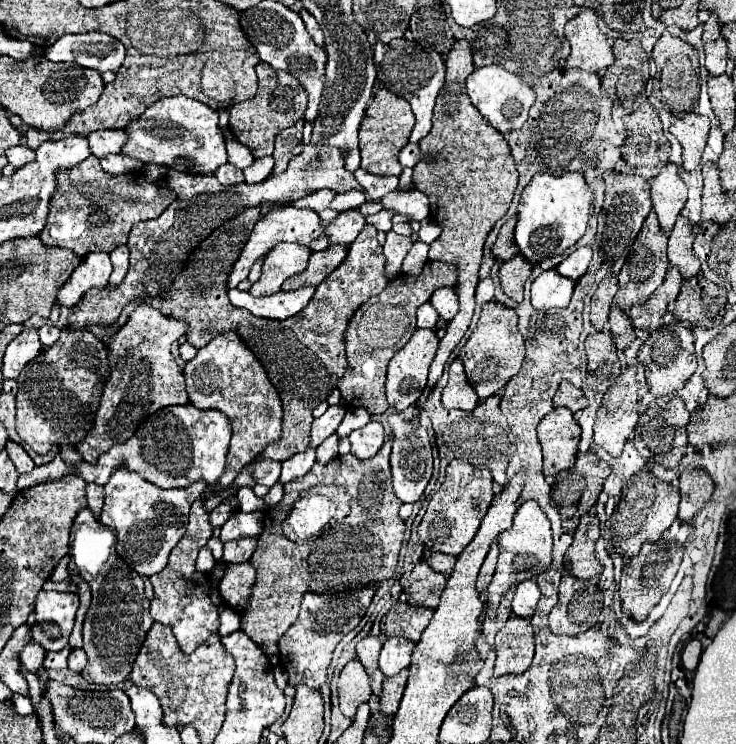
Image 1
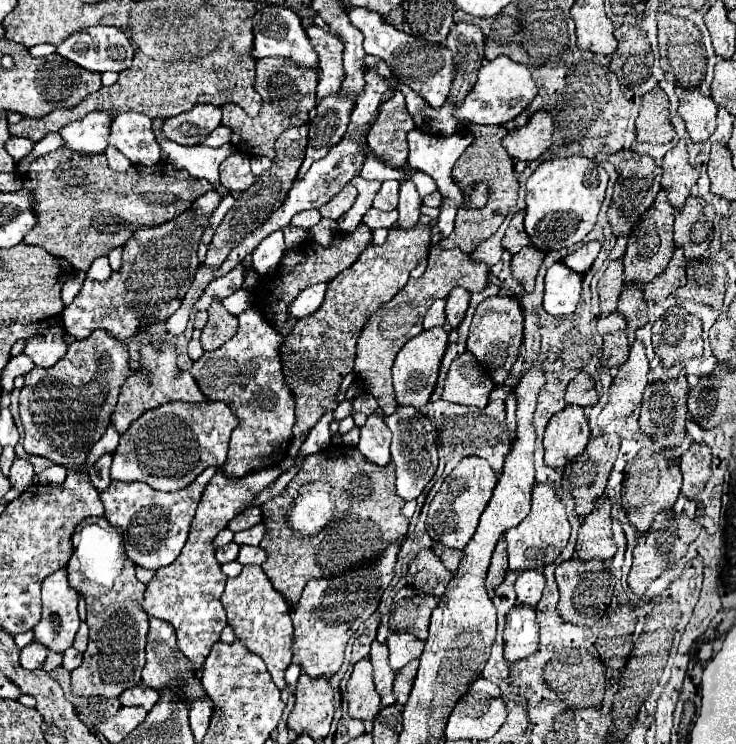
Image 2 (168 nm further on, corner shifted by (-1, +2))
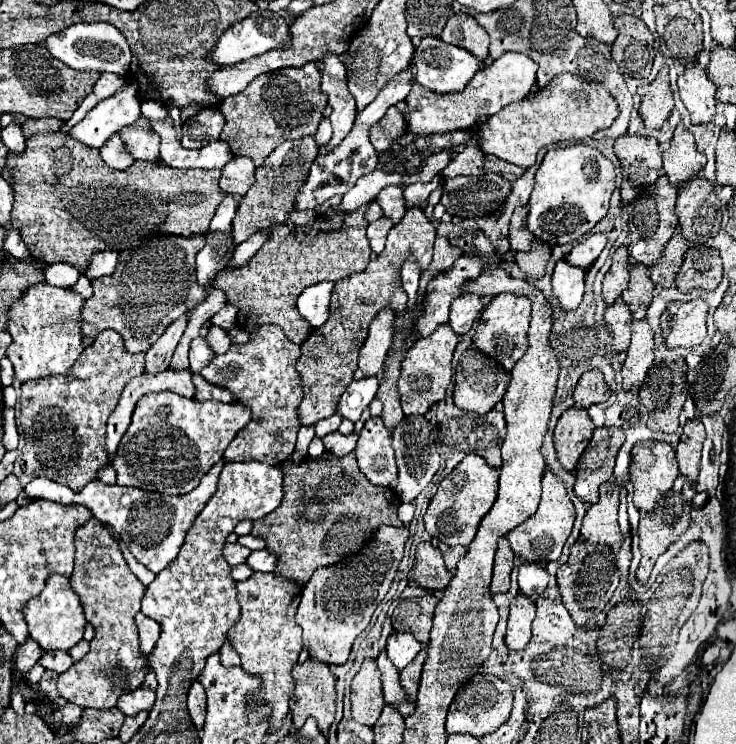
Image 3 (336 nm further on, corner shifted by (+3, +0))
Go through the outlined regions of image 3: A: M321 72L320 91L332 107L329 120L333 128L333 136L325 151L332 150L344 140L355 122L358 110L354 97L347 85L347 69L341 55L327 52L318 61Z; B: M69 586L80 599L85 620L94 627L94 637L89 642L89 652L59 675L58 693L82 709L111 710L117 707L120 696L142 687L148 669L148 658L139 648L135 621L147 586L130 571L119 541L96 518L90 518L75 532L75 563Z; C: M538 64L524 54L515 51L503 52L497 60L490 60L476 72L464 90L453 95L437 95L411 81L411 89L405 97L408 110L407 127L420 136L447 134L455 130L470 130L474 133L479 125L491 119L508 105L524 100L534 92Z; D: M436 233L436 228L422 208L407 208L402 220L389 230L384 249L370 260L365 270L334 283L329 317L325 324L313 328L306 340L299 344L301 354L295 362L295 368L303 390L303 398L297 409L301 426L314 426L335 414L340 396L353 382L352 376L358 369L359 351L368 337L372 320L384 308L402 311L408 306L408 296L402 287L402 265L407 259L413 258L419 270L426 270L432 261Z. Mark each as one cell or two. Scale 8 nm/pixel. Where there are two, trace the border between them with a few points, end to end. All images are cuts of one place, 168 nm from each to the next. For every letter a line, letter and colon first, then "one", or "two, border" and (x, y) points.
A: one
B: one
C: one
D: one

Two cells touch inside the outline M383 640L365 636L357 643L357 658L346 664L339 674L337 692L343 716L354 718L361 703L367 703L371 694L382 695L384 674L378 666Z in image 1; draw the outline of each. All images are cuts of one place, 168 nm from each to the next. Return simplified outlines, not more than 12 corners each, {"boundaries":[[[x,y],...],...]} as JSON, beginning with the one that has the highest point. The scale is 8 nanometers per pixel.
{"boundaries":[[[368,635],[356,644],[356,660],[365,667],[371,691],[382,695],[386,678],[378,666],[381,637]],[[356,659],[337,682],[340,711],[352,719],[372,694],[369,676]]]}

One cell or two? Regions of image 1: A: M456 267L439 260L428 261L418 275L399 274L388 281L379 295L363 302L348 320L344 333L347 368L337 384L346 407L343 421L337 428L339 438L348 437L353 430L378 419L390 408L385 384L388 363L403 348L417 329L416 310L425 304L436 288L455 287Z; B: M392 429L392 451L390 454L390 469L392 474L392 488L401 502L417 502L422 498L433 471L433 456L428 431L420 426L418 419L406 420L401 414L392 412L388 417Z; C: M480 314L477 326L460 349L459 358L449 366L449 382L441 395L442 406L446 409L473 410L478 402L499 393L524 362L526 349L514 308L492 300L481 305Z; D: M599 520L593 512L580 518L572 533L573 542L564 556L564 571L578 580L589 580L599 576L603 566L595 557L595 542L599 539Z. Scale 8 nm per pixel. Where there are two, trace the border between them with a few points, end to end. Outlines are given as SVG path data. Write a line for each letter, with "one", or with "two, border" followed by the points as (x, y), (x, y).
A: two, border (346, 409), (362, 407), (372, 418)
B: one
C: two, border (458, 358), (462, 364), (466, 379), (479, 401)
D: one

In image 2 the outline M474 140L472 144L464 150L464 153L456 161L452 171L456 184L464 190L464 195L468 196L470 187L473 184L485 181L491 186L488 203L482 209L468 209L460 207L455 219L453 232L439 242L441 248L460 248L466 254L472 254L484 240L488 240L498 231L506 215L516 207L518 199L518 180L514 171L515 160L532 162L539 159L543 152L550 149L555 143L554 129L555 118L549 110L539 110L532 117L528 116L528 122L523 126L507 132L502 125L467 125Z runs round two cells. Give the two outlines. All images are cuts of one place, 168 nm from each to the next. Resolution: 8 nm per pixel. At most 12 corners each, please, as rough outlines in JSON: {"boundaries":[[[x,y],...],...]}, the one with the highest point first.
{"boundaries":[[[539,110],[506,133],[515,160],[532,162],[555,143],[555,118]],[[467,125],[474,140],[456,184],[491,186],[482,209],[460,207],[441,248],[472,254],[516,207],[515,159],[502,125]]]}

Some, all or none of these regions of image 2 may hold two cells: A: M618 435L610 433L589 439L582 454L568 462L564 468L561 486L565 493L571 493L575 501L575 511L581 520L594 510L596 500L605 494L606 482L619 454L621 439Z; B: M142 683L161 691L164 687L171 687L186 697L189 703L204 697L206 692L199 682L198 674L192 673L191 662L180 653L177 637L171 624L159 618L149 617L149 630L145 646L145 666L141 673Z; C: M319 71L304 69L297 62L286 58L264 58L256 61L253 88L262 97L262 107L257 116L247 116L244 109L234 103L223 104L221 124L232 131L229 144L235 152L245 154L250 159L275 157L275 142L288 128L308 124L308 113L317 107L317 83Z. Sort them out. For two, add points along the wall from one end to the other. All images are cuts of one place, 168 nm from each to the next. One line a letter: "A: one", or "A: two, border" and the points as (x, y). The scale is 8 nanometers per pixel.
A: one
B: one
C: one

